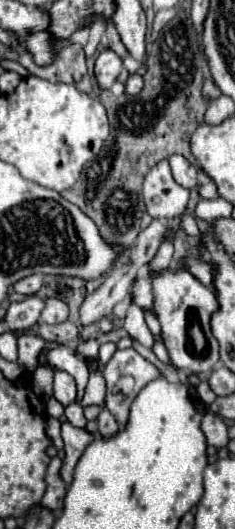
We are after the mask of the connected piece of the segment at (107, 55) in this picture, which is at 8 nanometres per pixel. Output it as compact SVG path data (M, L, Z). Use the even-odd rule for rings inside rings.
M104 49L98 55L96 67L94 67L100 89L110 89L116 77L120 75L120 71L122 71L122 59L112 49Z

